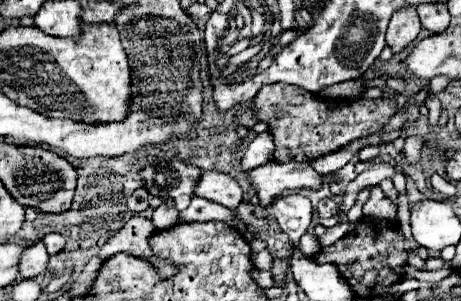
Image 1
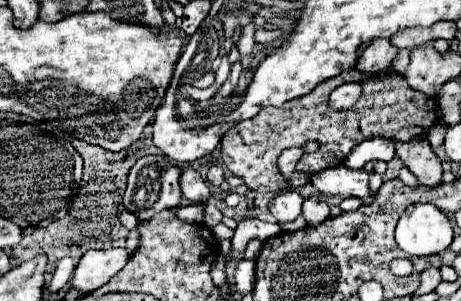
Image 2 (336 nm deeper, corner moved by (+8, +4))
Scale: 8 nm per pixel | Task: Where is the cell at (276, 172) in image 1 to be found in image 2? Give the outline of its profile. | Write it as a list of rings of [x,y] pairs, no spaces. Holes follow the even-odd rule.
[[[346,166],[330,168],[328,172],[318,172],[316,176],[310,176],[310,182],[316,190],[330,194],[330,196],[354,196],[360,198],[362,204],[374,202],[374,192],[368,184],[368,172],[366,170],[350,170]]]

